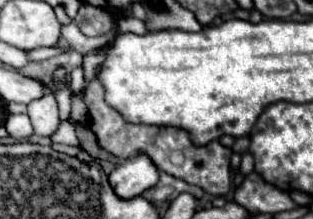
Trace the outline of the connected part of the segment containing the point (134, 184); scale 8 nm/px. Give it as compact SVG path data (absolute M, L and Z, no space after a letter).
M137 153L125 159L109 175L109 183L113 185L115 193L125 199L141 195L157 181L159 181L159 169L145 153Z

